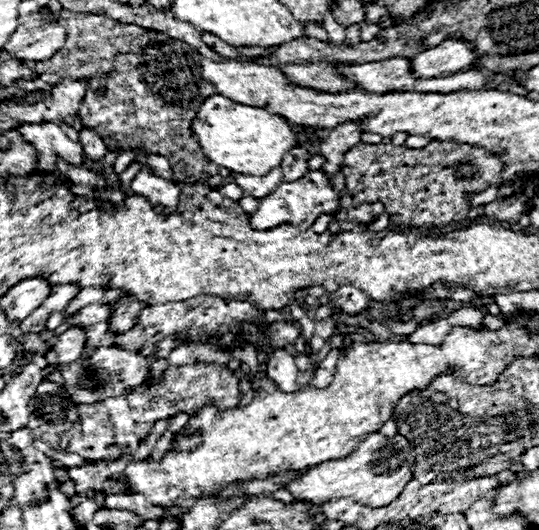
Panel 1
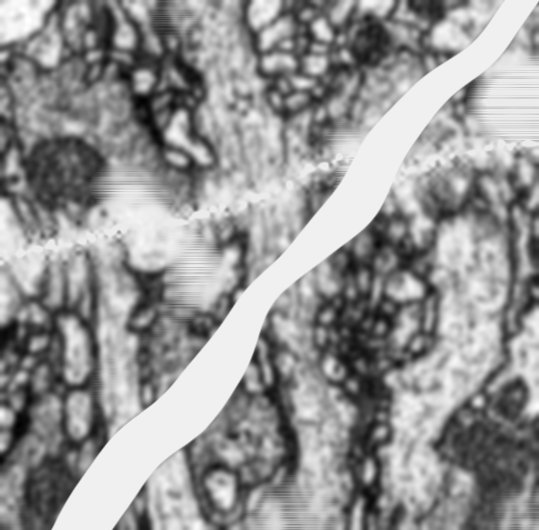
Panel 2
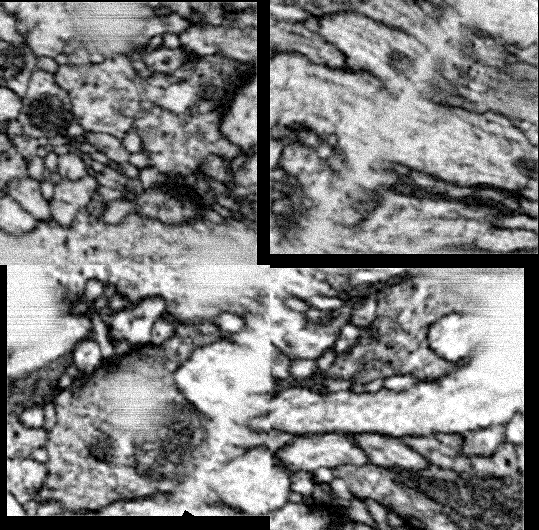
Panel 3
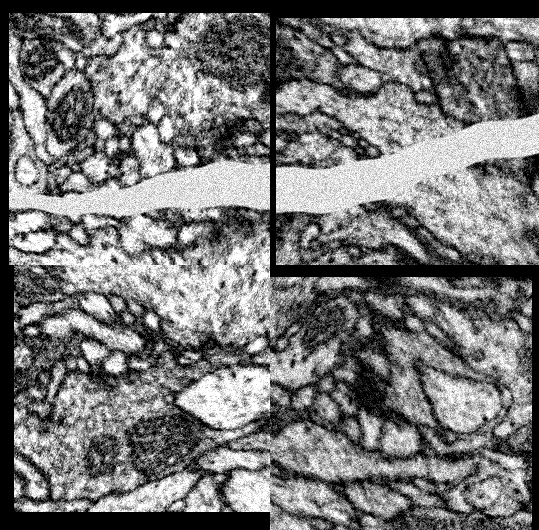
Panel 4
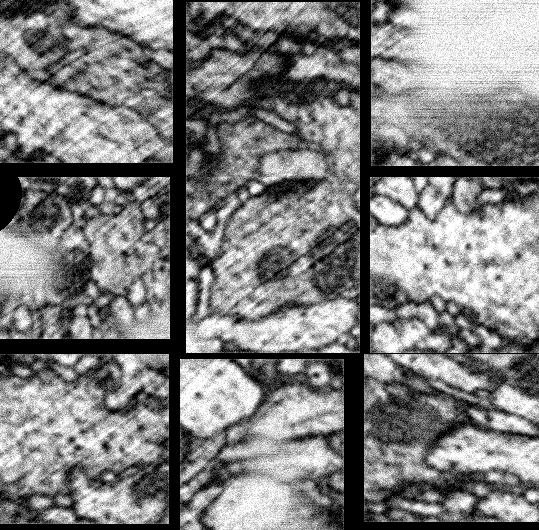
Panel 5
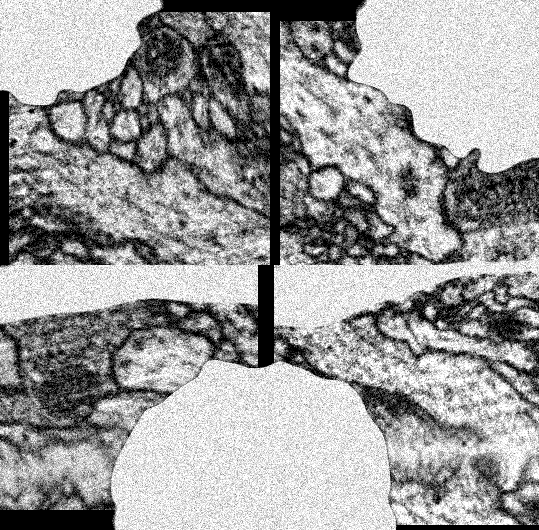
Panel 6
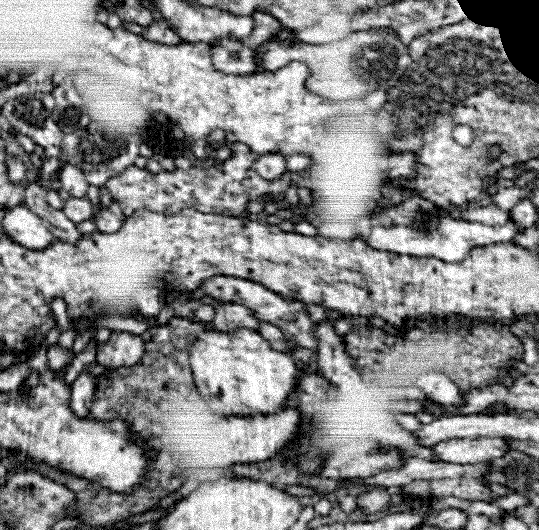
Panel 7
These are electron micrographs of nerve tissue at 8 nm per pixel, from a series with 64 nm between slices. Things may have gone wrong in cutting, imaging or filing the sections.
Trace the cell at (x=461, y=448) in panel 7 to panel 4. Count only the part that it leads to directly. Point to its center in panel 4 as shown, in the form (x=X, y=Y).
(x=372, y=498)

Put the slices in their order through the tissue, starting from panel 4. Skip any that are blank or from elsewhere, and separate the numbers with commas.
4, 5, 3, 2, 1, 6, 7

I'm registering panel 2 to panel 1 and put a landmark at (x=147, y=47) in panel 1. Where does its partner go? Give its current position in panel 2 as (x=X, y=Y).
(x=41, y=152)

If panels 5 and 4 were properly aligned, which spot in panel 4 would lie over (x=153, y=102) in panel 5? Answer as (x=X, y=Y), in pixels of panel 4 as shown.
(x=509, y=108)

